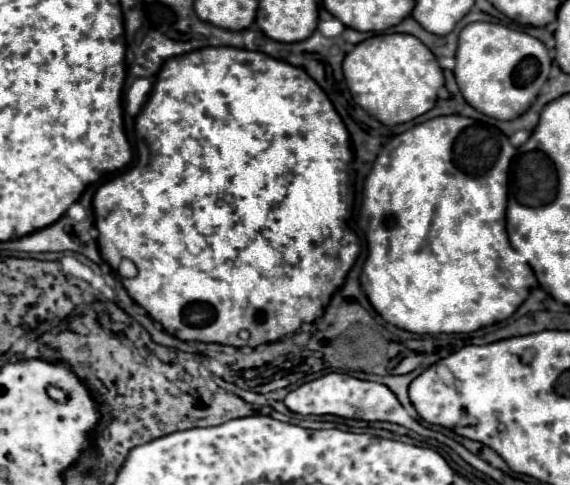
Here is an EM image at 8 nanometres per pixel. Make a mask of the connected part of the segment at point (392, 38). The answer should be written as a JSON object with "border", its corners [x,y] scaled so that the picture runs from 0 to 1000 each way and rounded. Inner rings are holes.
{"border":[[[675,70],[637,82],[605,115],[602,153],[619,206],[679,260],[707,256],[753,231],[777,177],[777,144],[767,120],[721,70]]]}

